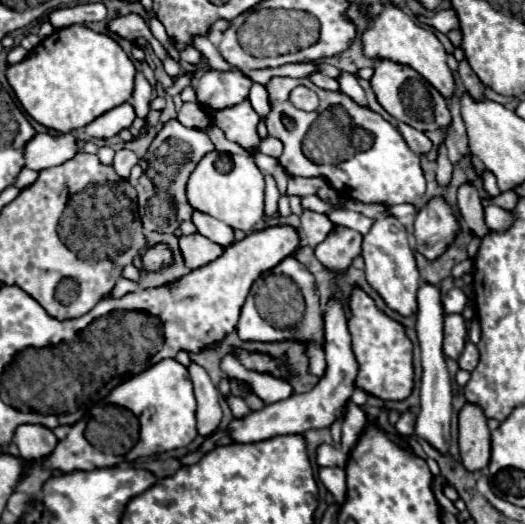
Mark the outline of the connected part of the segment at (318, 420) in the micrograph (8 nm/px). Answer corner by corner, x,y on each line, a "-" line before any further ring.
335,293
327,301
323,319
325,319
325,357
327,357
325,375
319,379
319,383
309,393
293,395
285,401
271,403
261,411
249,413
245,419
233,419
227,427
233,441
255,443
255,441
271,439
275,435
301,433
307,429
323,429
323,427
329,427
337,417
343,417
345,403
355,389
357,361
355,361
353,351
351,351
351,335
347,329
347,315
345,315
345,307
343,307
339,293

